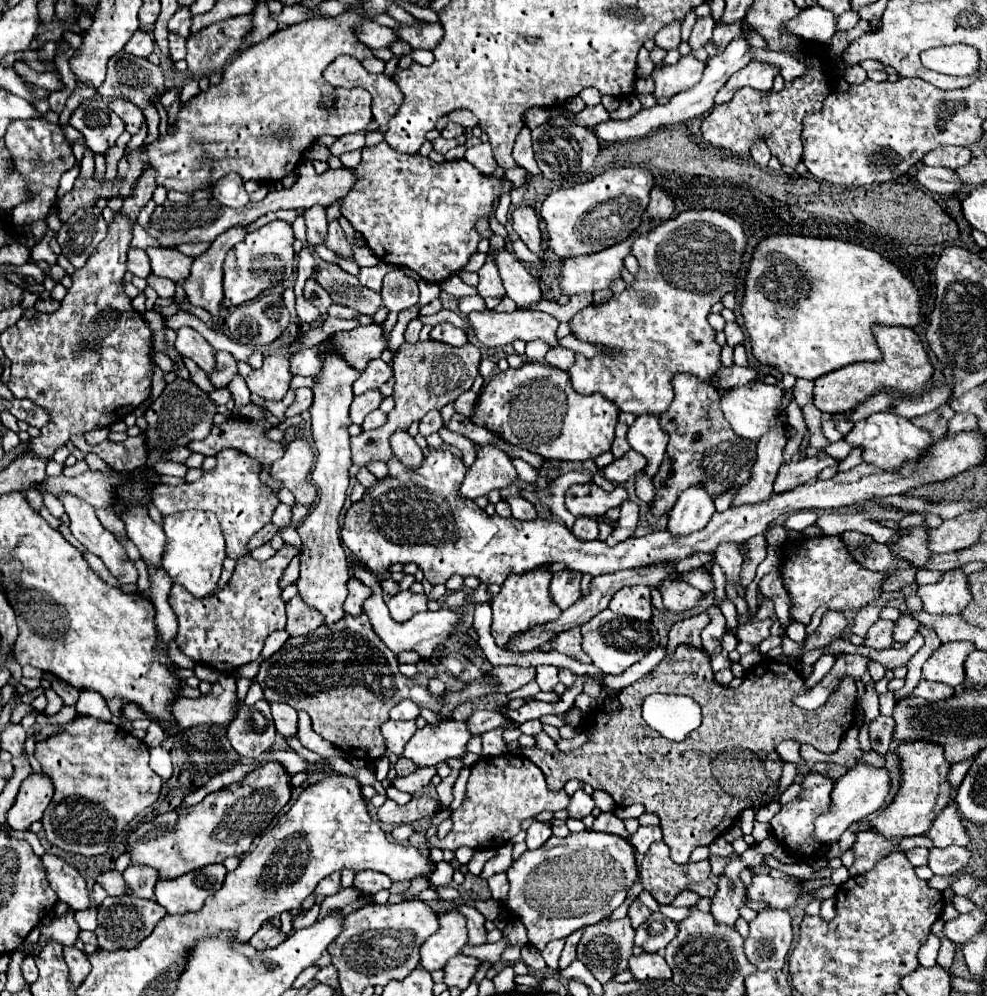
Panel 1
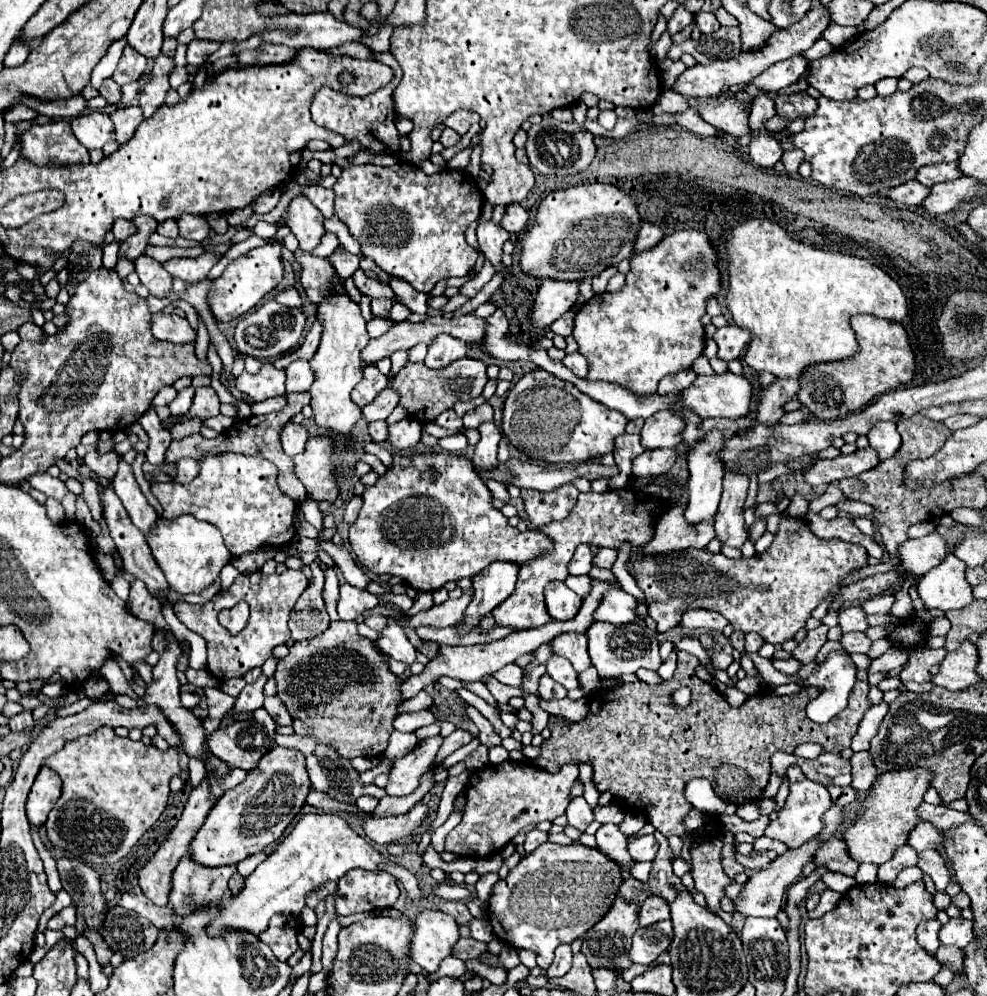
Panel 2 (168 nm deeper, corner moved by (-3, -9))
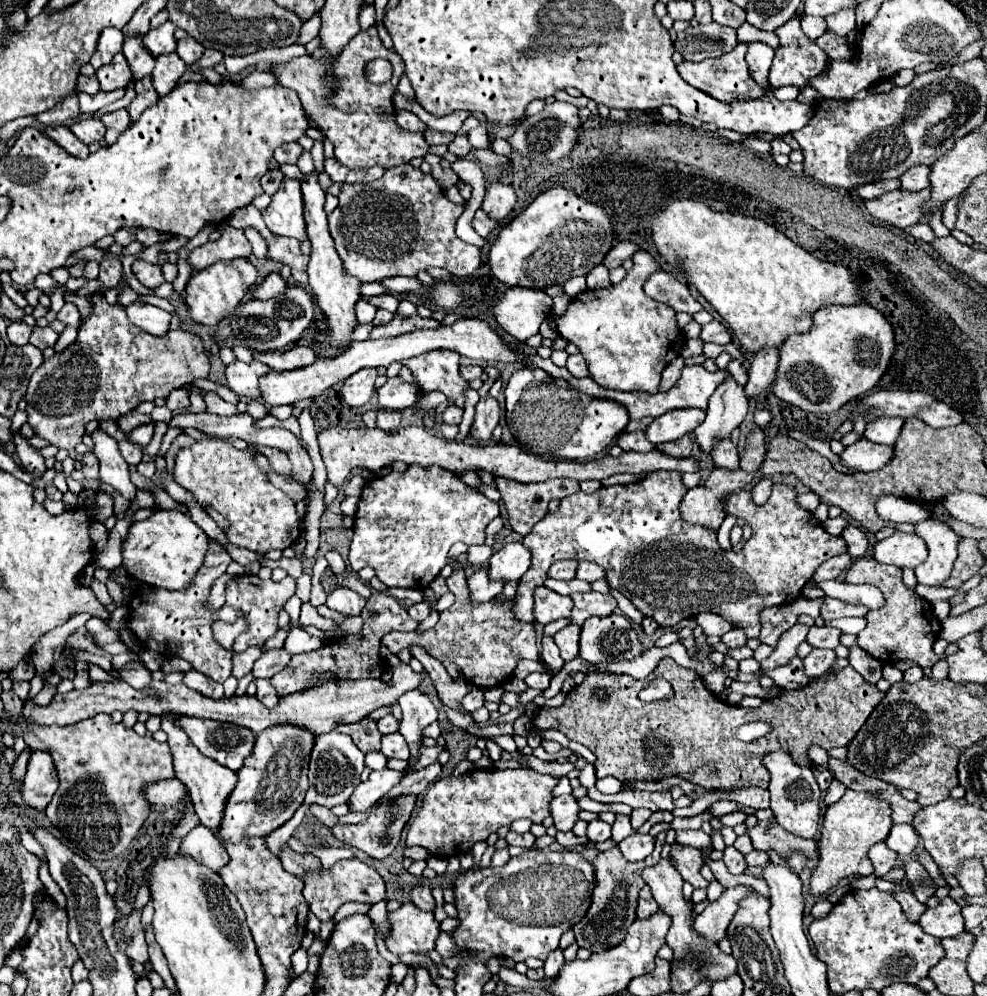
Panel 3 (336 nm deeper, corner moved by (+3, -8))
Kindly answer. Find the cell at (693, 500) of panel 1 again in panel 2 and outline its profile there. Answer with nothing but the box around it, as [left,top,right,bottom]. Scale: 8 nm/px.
[685,430,723,524]

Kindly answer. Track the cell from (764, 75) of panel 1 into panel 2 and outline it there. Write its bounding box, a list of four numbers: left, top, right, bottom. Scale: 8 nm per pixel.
[751,54,809,92]

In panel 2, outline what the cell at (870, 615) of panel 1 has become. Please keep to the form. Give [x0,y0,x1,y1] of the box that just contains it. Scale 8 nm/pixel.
[839,602,869,634]

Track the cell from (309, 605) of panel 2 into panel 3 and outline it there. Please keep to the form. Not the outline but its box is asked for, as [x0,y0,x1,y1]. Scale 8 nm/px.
[297,573,311,601]

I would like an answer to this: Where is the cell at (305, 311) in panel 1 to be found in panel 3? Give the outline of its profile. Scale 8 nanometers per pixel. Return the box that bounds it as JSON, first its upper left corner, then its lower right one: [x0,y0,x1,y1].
[253,273,287,301]

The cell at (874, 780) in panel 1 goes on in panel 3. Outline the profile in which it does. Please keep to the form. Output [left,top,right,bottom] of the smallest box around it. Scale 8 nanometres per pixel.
[695,885,755,941]

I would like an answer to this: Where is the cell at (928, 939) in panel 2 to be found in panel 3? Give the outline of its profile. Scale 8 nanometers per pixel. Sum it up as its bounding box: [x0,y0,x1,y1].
[893,883,927,923]

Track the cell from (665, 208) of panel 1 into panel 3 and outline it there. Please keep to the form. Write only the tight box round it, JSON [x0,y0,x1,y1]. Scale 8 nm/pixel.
[603,241,639,269]

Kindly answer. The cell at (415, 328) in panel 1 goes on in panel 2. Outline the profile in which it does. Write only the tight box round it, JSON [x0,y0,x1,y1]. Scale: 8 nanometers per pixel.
[390,351,408,376]

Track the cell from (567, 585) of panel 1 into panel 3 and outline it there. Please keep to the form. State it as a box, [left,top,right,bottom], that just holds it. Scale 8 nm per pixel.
[535,585,573,625]

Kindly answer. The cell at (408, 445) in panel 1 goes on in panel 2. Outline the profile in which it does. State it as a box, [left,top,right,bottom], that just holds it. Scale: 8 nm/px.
[389,416,421,452]

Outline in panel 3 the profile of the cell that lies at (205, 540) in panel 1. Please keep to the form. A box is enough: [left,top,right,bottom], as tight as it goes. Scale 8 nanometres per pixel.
[123,511,209,591]

